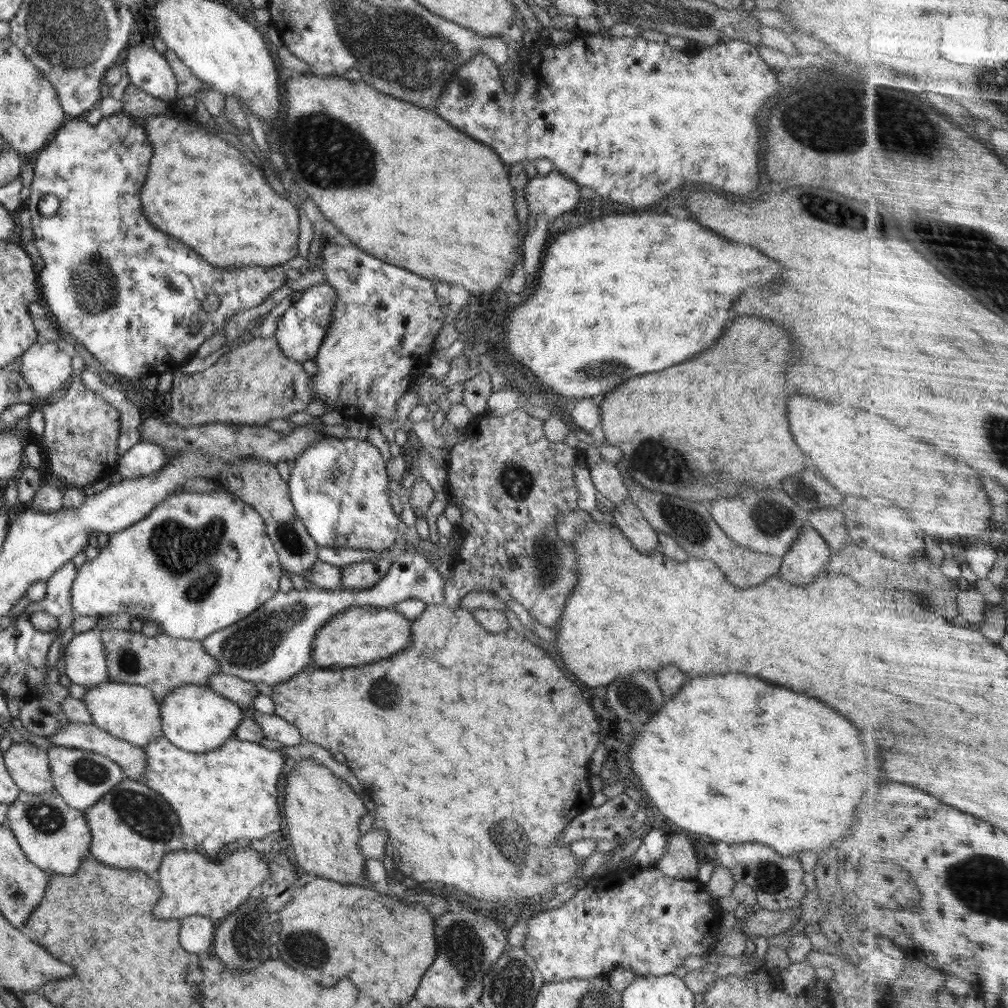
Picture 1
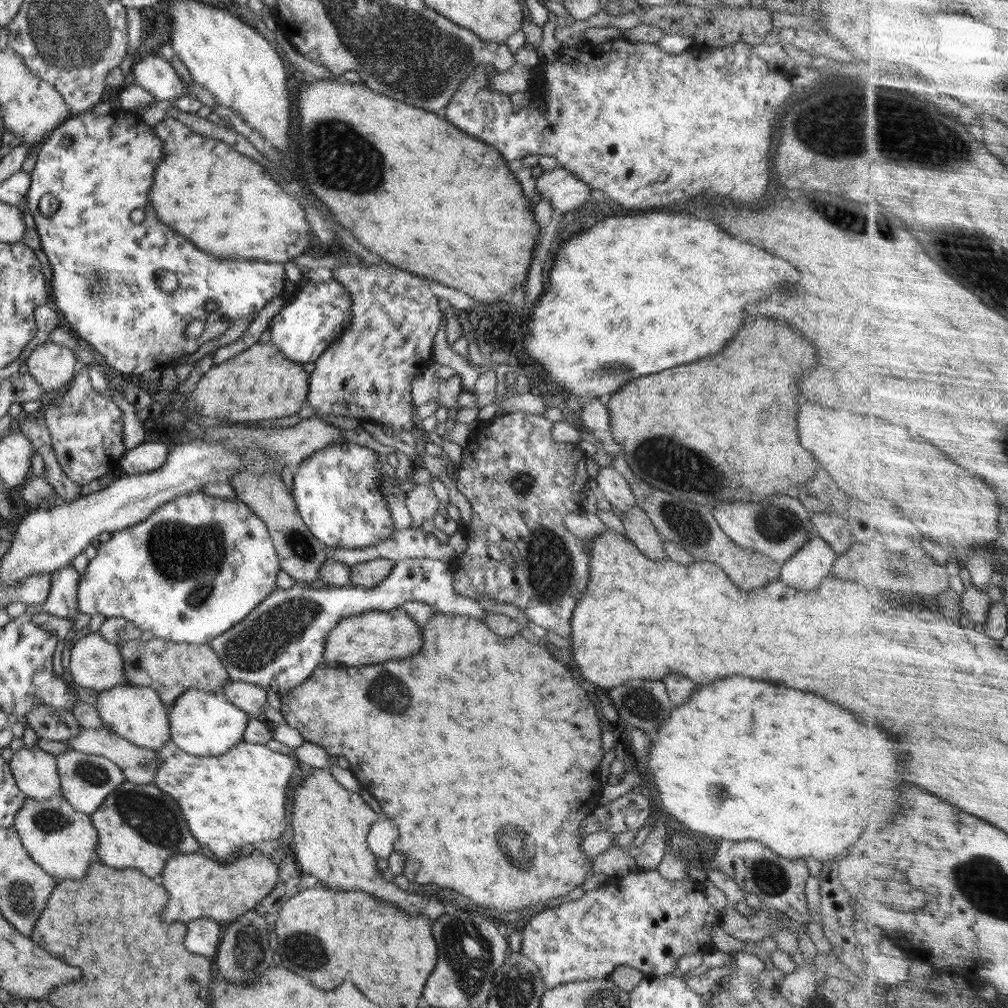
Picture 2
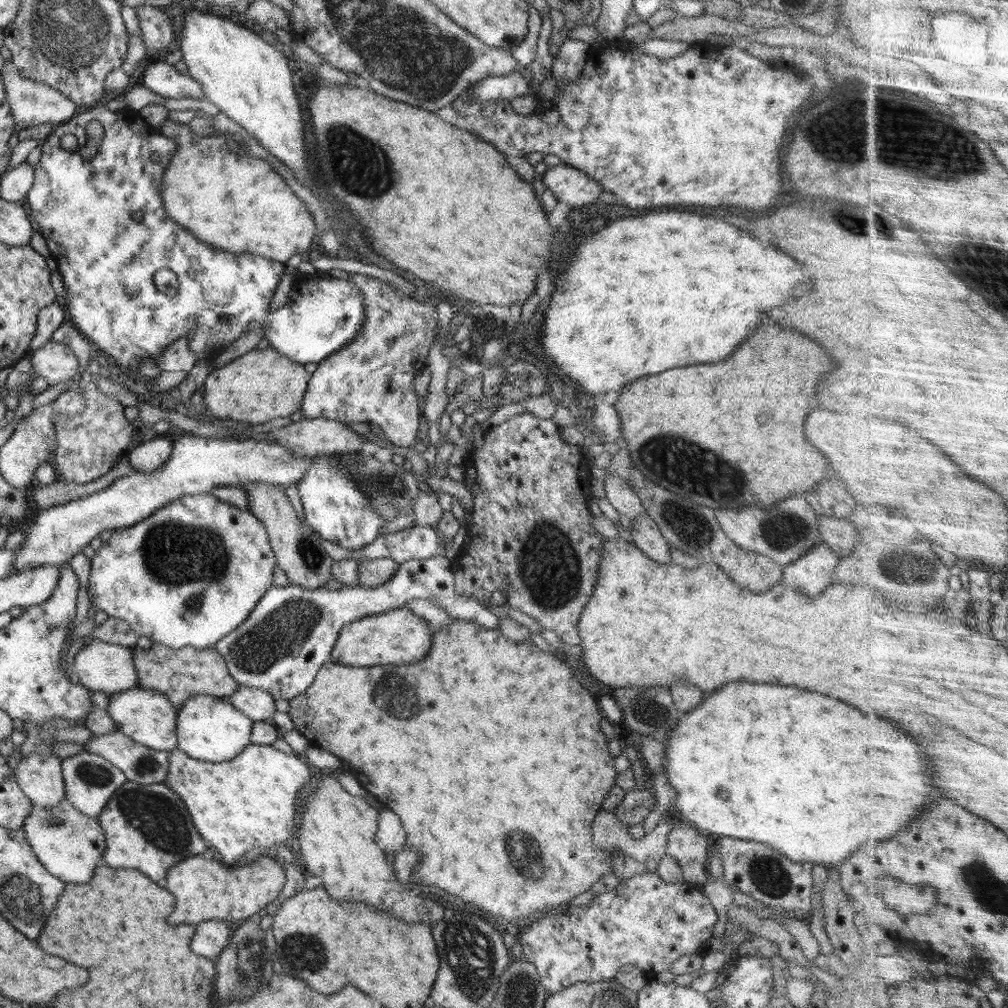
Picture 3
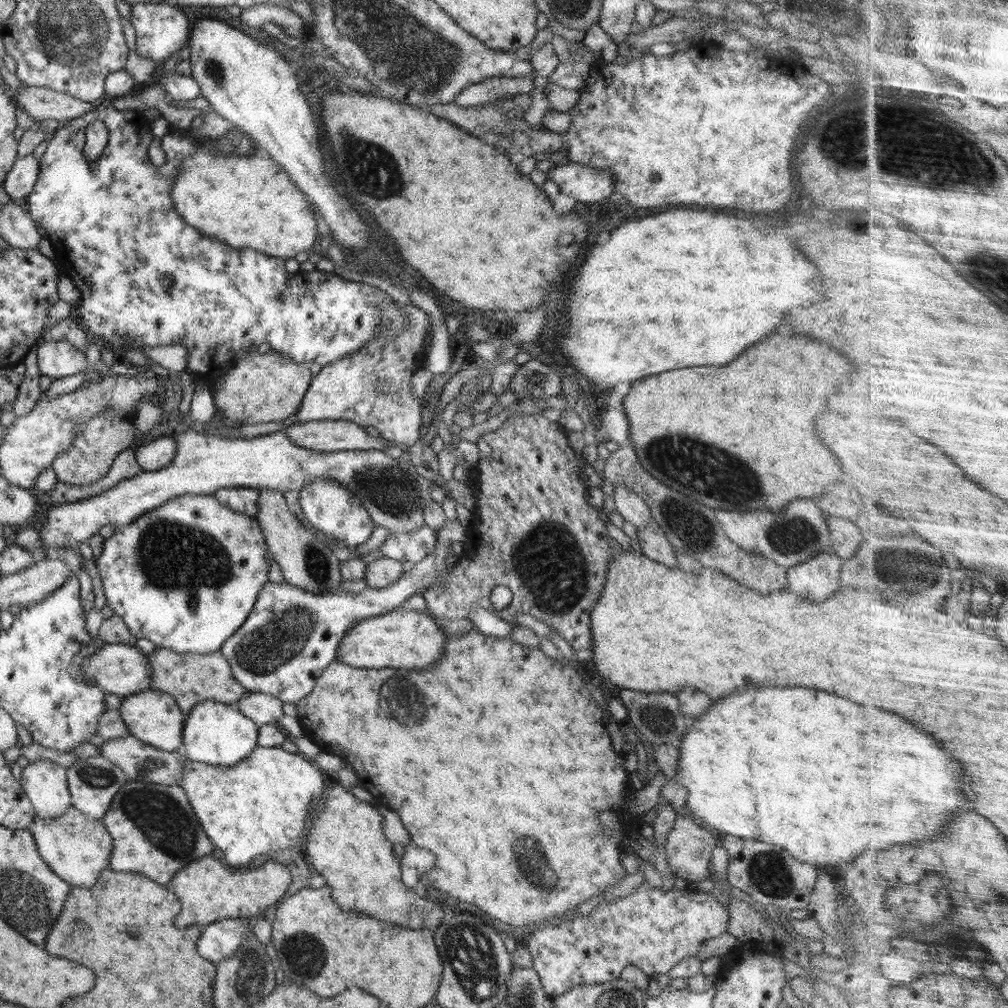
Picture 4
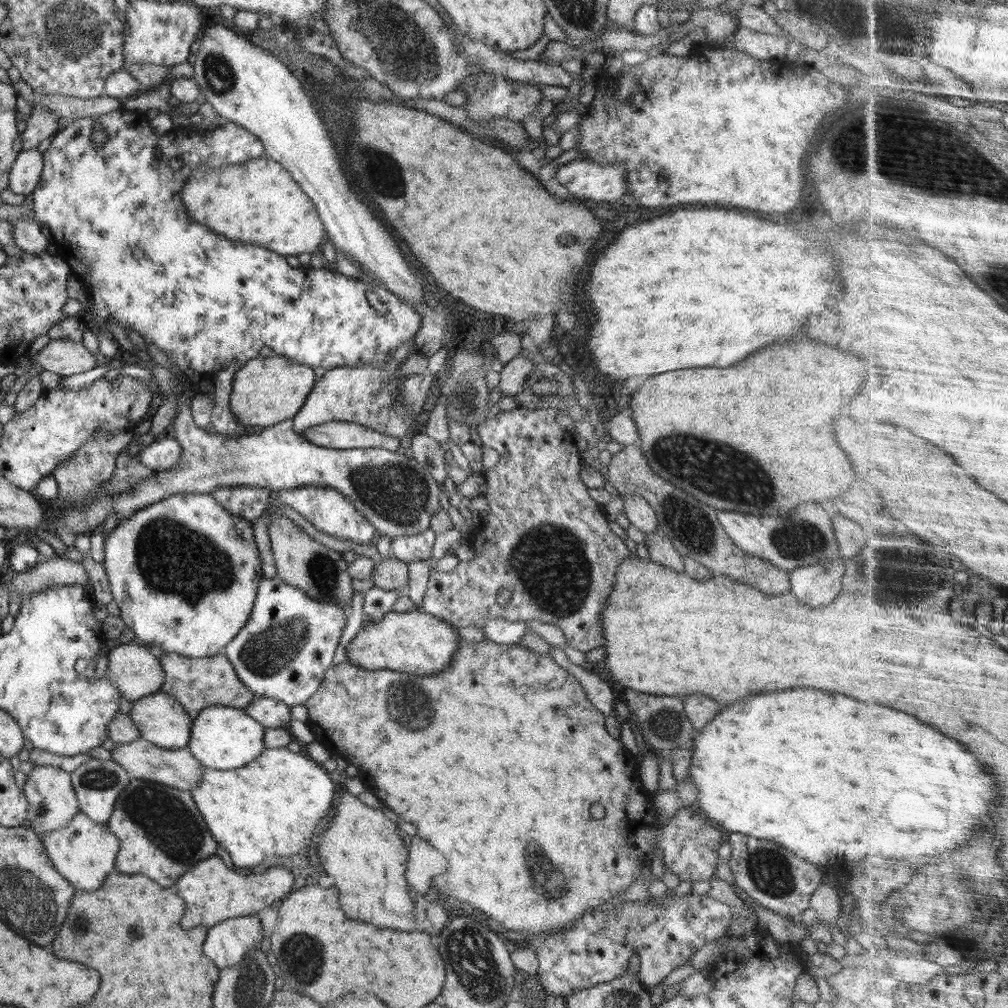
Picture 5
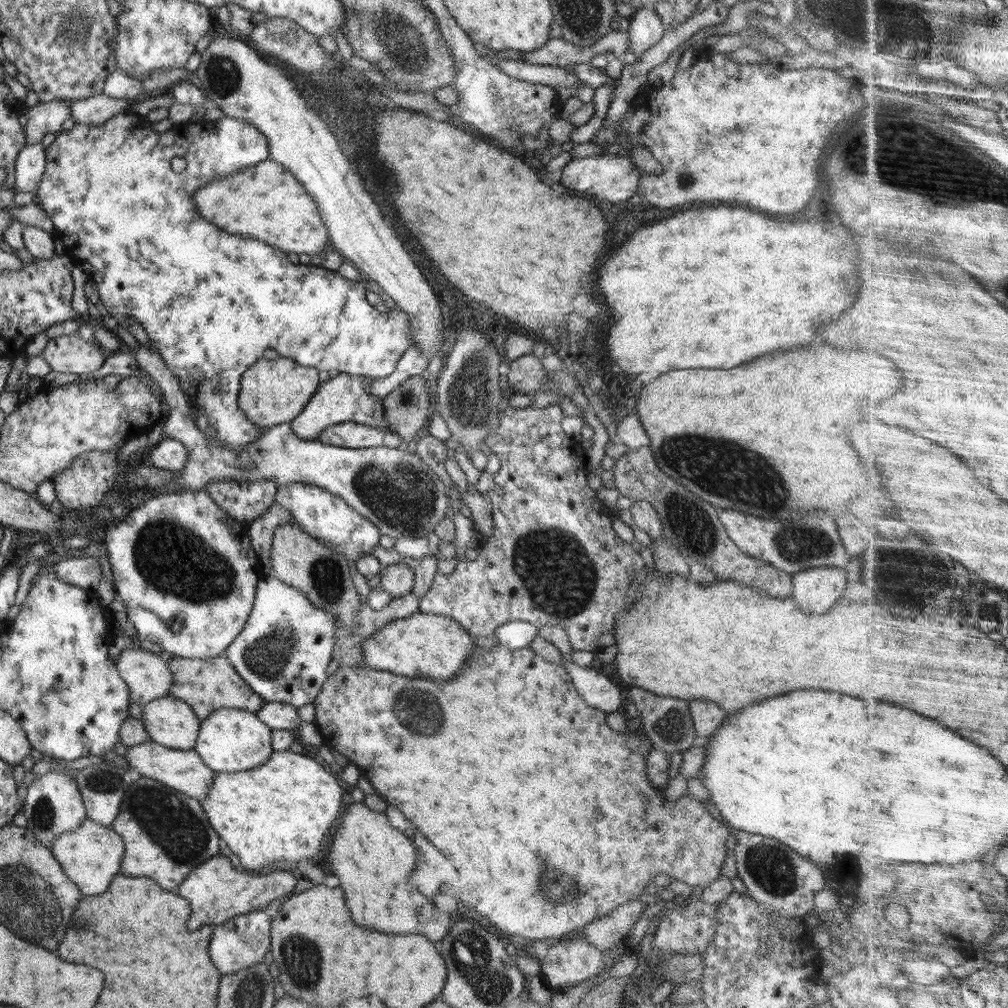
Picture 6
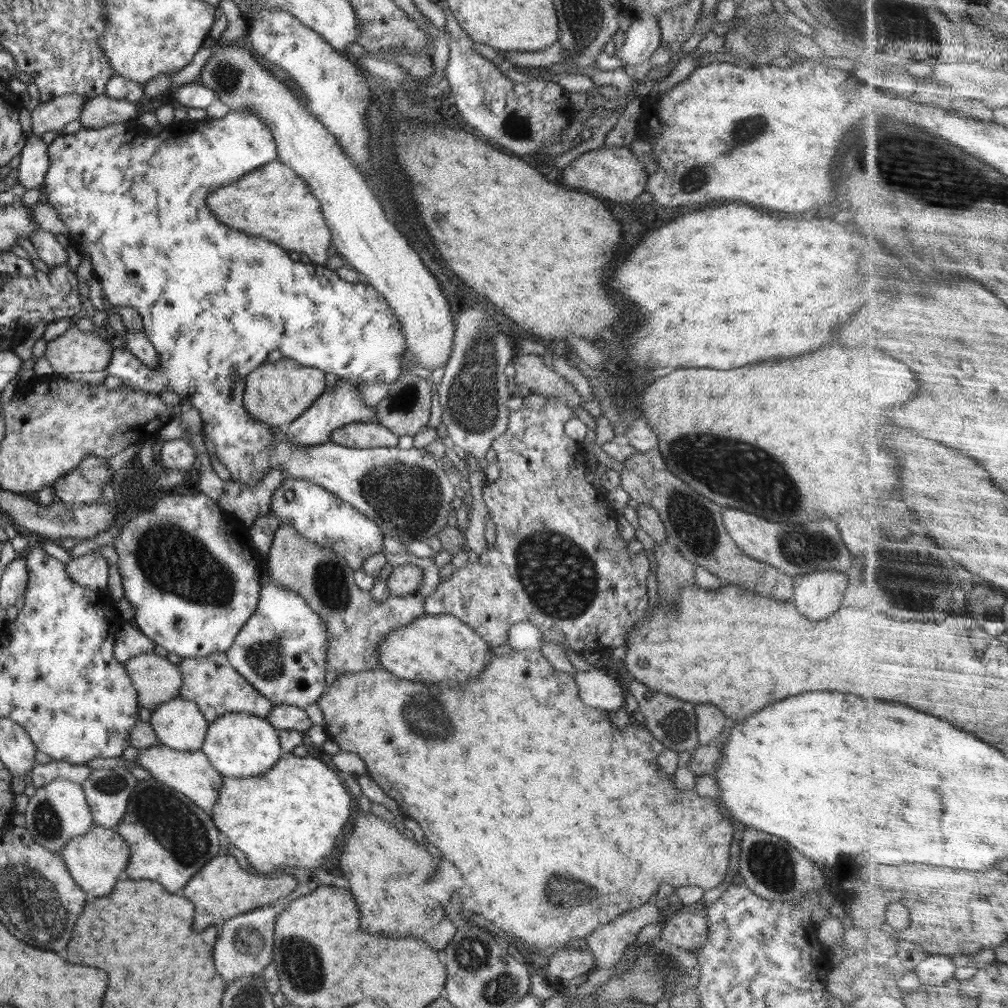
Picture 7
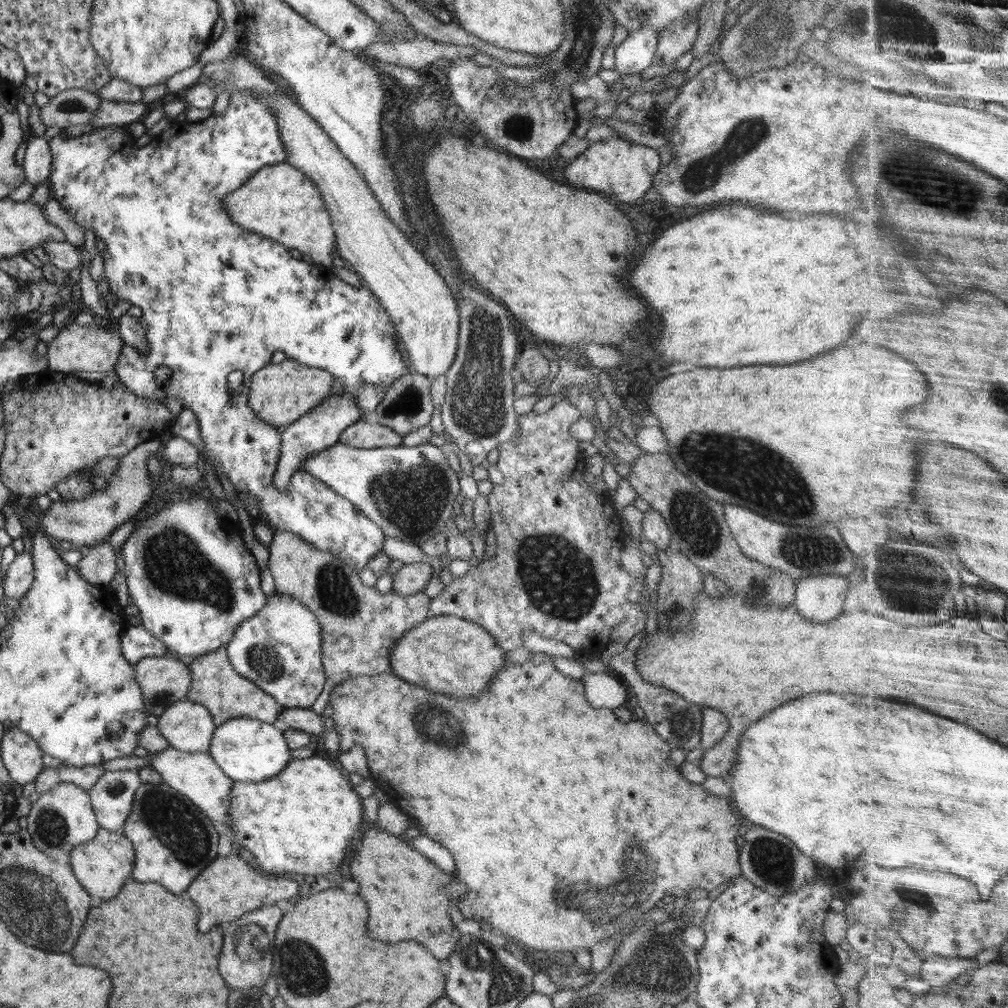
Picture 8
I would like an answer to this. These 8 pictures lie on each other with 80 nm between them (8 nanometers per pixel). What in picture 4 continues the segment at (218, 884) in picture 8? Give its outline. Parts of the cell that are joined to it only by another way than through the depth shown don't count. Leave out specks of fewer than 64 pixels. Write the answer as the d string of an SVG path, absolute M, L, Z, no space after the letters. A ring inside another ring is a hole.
M204 856L180 868L166 888L172 890L182 902L182 912L174 918L174 924L178 928L184 928L228 918L249 920L256 916L261 917L269 906L282 898L290 882L290 871L275 859L250 869L228 867L216 858Z

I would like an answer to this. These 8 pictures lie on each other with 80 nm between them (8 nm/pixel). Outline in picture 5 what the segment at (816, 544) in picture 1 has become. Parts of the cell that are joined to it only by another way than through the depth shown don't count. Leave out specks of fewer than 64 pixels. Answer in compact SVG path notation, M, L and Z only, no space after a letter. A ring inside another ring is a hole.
M838 560L789 571L790 592L810 608L830 604L842 589L845 566Z

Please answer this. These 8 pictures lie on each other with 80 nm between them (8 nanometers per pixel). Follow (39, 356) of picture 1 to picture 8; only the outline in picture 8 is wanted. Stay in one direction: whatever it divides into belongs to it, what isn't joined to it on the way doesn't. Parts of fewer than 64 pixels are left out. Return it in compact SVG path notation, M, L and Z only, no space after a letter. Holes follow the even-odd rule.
M69 320L56 338L48 345L47 361L51 371L72 373L74 370L86 372L104 372L112 370L117 363L123 340L118 331L108 331L99 326L98 320L88 328Z

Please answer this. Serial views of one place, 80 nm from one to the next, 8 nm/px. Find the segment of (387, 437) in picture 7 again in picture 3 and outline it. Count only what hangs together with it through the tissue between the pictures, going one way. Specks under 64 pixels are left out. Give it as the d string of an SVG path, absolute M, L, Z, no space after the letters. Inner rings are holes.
M306 418L293 422L290 425L274 429L269 433L260 433L254 435L254 440L267 440L268 442L277 442L288 452L293 452L294 456L305 456L305 458L329 456L334 453L350 455L351 453L362 452L362 446L366 446L361 435L352 431L344 422L338 420Z

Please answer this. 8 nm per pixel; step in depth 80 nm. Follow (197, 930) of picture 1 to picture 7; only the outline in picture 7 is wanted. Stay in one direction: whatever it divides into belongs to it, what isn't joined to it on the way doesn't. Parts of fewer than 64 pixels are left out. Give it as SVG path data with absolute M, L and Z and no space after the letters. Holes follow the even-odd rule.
M266 905L244 914L229 918L226 924L220 928L218 932L218 940L214 946L214 964L216 970L220 972L220 976L230 982L230 980L245 979L252 975L262 975L264 967L273 960L273 930L277 919L274 907ZM252 933L258 936L260 944L256 946L256 950L250 954L242 945L242 936Z

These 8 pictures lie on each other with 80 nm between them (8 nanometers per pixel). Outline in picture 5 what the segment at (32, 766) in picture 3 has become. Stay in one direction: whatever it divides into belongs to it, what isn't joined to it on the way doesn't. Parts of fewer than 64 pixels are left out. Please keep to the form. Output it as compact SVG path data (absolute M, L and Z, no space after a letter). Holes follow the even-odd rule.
M50 765L35 766L28 774L23 792L28 802L26 824L41 836L42 833L58 830L68 824L68 821L80 813L78 799L72 786L70 773Z

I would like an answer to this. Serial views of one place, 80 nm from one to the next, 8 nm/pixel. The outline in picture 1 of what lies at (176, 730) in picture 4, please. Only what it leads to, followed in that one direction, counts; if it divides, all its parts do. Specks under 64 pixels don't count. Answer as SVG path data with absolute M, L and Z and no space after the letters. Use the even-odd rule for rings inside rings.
M108 681L86 687L82 701L90 711L91 723L120 740L143 747L163 735L160 703L145 686Z

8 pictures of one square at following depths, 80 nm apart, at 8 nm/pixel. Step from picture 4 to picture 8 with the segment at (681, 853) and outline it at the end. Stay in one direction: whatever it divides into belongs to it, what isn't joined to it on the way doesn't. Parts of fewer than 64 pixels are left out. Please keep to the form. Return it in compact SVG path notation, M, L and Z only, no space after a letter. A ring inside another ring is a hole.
M532 653L530 660L524 662L524 664L514 665L512 663L504 664L504 668L496 673L493 681L484 689L484 692L480 696L474 696L474 698L452 698L452 696L446 696L438 694L437 692L429 691L428 689L422 688L417 684L410 684L399 676L396 676L393 672L385 672L379 675L360 675L355 676L353 679L345 680L344 682L338 683L330 693L329 706L332 707L331 719L333 720L332 729L340 735L340 747L339 752L348 752L353 746L362 746L364 748L364 754L367 758L367 765L370 770L371 778L375 783L375 786L380 788L382 792L388 797L390 802L393 802L402 812L407 815L414 816L414 819L422 825L424 834L430 837L432 840L436 840L438 844L442 844L444 848L448 848L456 860L456 871L458 878L466 884L466 890L464 900L460 900L460 910L464 912L466 918L486 918L488 924L492 924L494 928L498 926L498 930L502 934L508 934L524 944L528 944L530 948L534 950L547 951L553 950L559 956L564 952L572 952L576 948L584 948L584 950L590 950L599 940L609 939L616 935L621 935L619 932L624 927L633 925L637 920L640 920L652 907L661 905L661 898L663 896L670 895L676 897L687 898L691 890L695 888L702 888L702 890L715 891L715 889L735 877L741 875L741 866L739 865L739 851L736 846L736 836L738 836L738 828L743 821L743 818L738 814L738 810L734 808L731 800L728 798L720 798L720 796L710 795L706 789L700 783L691 783L686 781L682 776L680 767L671 765L669 758L672 746L665 740L662 740L658 733L653 730L651 724L643 720L638 720L635 717L629 722L621 722L616 719L616 715L610 708L592 708L588 699L585 695L584 685L580 679L575 679L562 672L558 671L554 667L551 656L546 653Z

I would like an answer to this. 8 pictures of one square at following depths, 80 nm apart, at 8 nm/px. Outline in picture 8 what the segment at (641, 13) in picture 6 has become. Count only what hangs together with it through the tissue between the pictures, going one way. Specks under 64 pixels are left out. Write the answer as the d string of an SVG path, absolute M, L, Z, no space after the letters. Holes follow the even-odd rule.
M651 26L630 31L616 48L615 69L624 75L640 75L654 64L658 34Z

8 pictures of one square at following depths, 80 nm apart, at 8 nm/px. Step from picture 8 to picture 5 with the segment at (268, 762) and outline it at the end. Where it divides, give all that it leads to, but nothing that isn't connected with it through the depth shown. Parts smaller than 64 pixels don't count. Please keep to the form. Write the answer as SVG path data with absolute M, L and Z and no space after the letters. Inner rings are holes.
M210 705L193 719L187 749L204 767L216 770L232 770L256 760L264 752L265 728L256 722L245 709Z

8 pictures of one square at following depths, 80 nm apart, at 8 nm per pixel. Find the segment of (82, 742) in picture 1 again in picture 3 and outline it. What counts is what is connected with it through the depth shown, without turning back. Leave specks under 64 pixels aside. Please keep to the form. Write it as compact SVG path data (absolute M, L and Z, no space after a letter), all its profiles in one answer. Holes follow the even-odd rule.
M118 730L103 735L94 735L82 745L85 745L85 750L90 754L103 756L108 762L119 768L128 781L136 784L162 783L168 774L169 751L160 751L138 744Z

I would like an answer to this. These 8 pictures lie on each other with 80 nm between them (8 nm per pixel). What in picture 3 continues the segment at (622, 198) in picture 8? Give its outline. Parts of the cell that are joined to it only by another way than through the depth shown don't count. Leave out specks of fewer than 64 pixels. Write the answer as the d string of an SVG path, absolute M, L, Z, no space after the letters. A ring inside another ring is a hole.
M561 162L550 167L543 175L544 187L546 189L549 188L553 192L556 200L570 204L573 207L597 202L599 194L604 191L598 181L594 181L585 172L580 172L577 168L566 163Z

